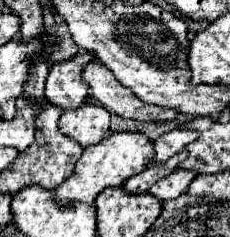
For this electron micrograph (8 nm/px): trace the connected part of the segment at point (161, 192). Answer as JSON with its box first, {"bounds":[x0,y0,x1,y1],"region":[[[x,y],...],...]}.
{"bounds":[149,170,195,200],"region":[[[175,170],[167,178],[159,180],[157,184],[153,184],[153,188],[149,190],[149,194],[153,194],[159,200],[173,200],[173,198],[181,196],[183,192],[187,192],[187,188],[189,188],[189,184],[191,184],[193,178],[195,178],[195,172]]]}

